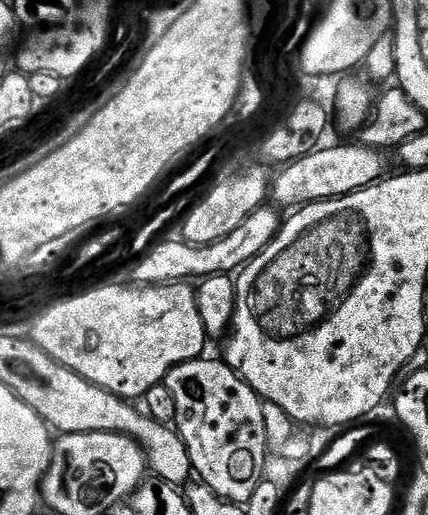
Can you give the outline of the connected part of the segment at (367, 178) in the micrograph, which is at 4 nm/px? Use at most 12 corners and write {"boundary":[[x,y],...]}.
{"boundary":[[327,147],[270,183],[277,208],[337,199],[385,178],[385,152]]}

